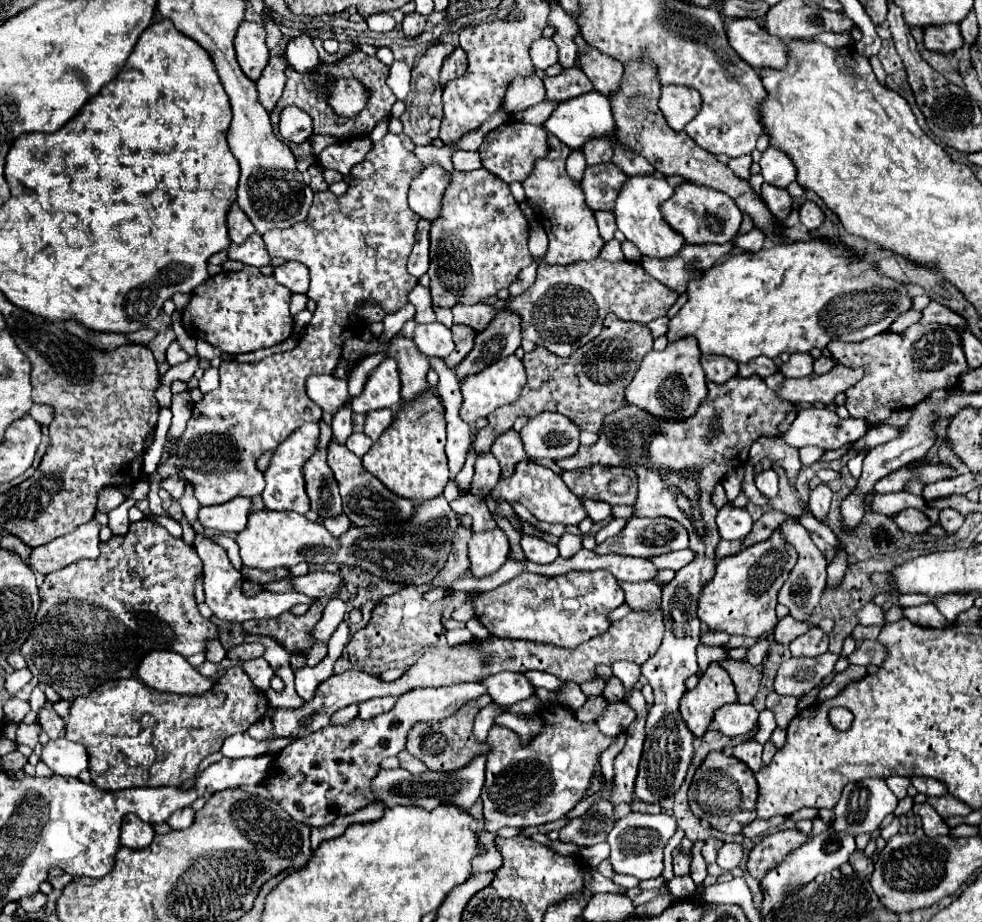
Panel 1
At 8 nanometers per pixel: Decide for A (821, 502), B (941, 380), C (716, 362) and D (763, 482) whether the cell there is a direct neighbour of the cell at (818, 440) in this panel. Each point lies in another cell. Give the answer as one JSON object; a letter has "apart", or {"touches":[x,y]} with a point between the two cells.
{"A":"apart","B":{"touches":[859,418]},"C":"apart","D":"apart"}

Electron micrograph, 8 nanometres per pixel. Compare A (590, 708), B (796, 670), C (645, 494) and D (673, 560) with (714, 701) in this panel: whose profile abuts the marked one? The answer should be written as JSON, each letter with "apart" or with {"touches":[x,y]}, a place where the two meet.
{"A":"apart","B":"apart","C":{"touches":[683,719]},"D":"apart"}

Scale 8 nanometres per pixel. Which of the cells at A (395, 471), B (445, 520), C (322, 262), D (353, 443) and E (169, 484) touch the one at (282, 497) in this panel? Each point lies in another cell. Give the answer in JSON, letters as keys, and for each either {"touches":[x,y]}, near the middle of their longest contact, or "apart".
{"A":"apart","B":{"touches":[285,511]},"C":{"touches":[294,431]},"D":"apart","E":"apart"}

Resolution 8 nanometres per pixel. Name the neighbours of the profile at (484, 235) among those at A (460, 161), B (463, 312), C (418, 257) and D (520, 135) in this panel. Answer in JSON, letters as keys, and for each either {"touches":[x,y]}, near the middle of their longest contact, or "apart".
{"A":{"touches":[464,170]},"B":{"touches":[465,303]},"C":{"touches":[429,246]},"D":{"touches":[495,175]}}

